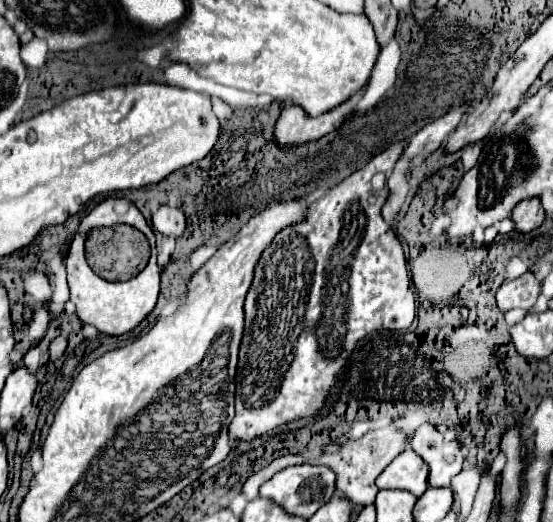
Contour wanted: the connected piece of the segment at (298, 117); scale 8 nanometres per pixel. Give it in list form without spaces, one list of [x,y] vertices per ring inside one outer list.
[[[364,89],[358,91],[354,97],[350,97],[346,103],[338,105],[336,109],[332,109],[320,117],[310,117],[302,107],[296,107],[296,105],[282,109],[282,113],[274,125],[274,143],[280,149],[284,149],[284,147],[316,141],[316,139],[324,137],[326,133],[332,133],[356,109],[356,103],[360,101],[362,93],[364,93]]]

